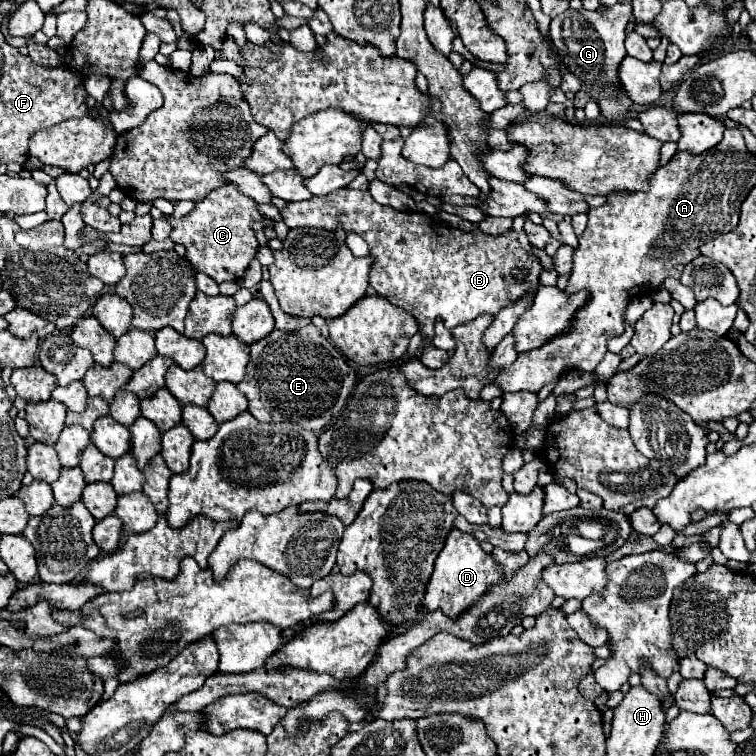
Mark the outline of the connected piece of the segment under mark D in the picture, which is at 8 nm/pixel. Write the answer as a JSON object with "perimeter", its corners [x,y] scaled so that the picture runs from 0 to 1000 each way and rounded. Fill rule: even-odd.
{"perimeter":[[[599,700],[589,716],[586,729],[575,739],[575,753],[562,779],[562,800],[567,808],[583,806],[591,816],[602,819],[607,811],[628,800],[628,795],[639,790],[644,779],[660,771],[663,766],[665,750],[657,742],[652,742],[649,731],[642,731],[626,708],[607,705],[604,700]]]}

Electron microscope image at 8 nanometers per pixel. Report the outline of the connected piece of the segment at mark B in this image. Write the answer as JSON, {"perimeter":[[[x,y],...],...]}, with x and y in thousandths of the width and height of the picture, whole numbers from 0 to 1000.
{"perimeter":[[[448,250],[430,261],[380,269],[369,282],[382,303],[427,300],[443,306],[451,295],[459,308],[475,308],[496,343],[488,364],[491,377],[504,393],[552,422],[560,451],[570,451],[570,440],[575,440],[573,430],[579,422],[598,437],[626,425],[631,417],[657,417],[660,409],[713,380],[716,348],[702,335],[694,306],[671,306],[657,313],[642,311],[634,303],[615,308],[602,300],[570,295],[567,284],[552,279],[533,282],[507,274],[485,253],[470,250]]]}

